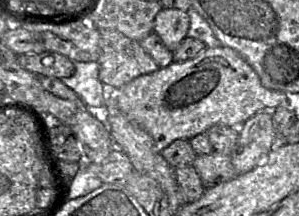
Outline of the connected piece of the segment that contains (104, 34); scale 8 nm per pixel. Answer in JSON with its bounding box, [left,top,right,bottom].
[99,30,160,91]

